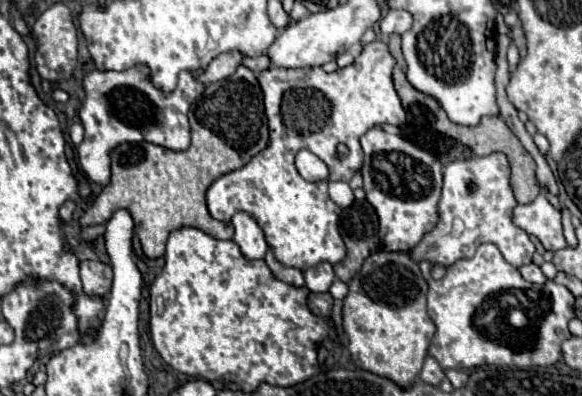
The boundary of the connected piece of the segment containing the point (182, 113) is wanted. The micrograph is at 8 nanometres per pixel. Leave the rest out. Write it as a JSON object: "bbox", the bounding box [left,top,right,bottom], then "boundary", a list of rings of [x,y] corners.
{"bbox":[77,61,207,185],"boundary":[[[87,61],[83,65],[85,101],[79,111],[81,125],[85,127],[85,139],[77,147],[79,167],[85,175],[99,185],[107,185],[111,153],[123,143],[149,141],[171,151],[185,151],[191,145],[187,121],[189,107],[207,87],[199,81],[201,73],[203,69],[181,71],[177,87],[171,93],[165,93],[151,83],[147,65],[135,65],[125,71],[103,71],[93,61]]]}

